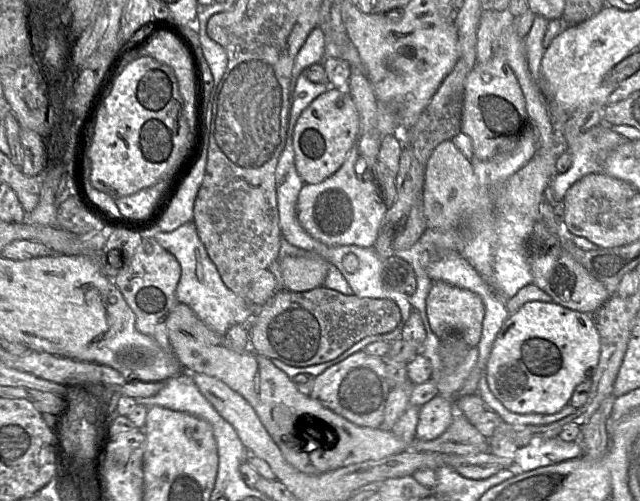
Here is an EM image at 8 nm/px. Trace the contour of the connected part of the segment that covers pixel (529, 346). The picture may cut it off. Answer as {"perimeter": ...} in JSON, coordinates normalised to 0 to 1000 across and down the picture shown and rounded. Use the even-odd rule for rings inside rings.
{"perimeter":[[[828,601],[795,633],[778,663],[763,717],[759,756],[769,786],[809,826],[867,826],[889,806],[898,772],[923,756],[938,713],[928,637],[866,601]]]}

